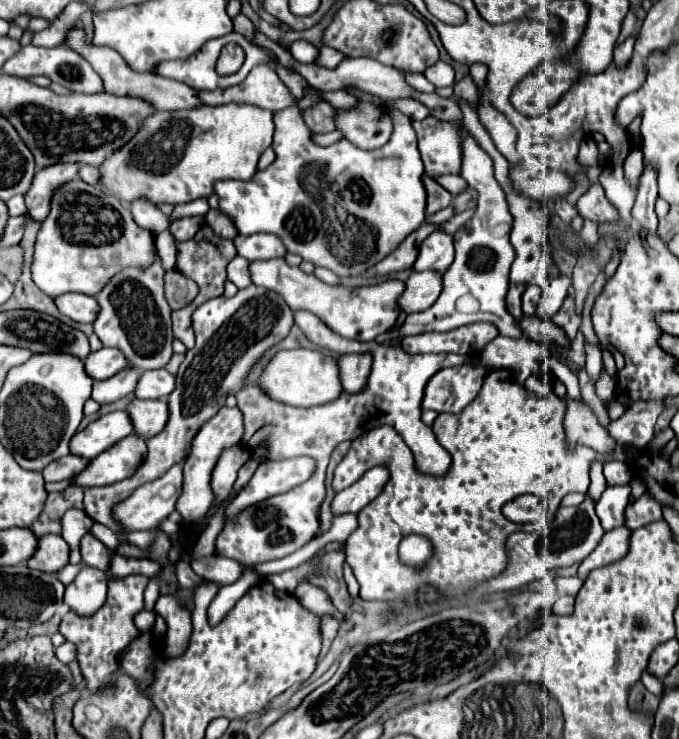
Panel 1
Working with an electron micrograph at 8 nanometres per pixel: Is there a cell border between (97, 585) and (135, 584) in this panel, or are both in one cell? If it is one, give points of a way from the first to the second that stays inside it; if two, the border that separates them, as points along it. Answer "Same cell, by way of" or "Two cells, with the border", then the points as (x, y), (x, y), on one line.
Two cells, with the border (71, 611), (77, 614), (78, 617), (93, 617), (93, 614), (96, 614), (101, 609), (101, 606), (104, 606), (105, 602), (107, 601), (109, 576)

